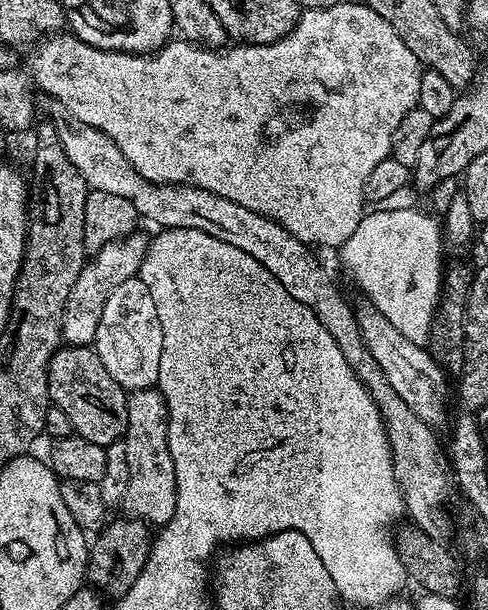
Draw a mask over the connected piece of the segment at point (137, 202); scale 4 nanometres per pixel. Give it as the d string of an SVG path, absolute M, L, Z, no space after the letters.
M50 102L48 118L57 127L59 141L65 146L67 161L83 173L83 181L90 191L102 190L104 193L113 193L118 197L130 199L142 220L150 219L158 223L158 228L168 229L199 229L211 237L219 237L219 241L227 241L227 245L235 245L235 249L243 249L247 257L255 257L267 273L271 273L307 309L319 317L323 329L335 337L335 345L339 345L339 353L351 365L355 377L369 390L369 395L385 422L387 441L391 449L391 461L395 469L395 477L401 486L401 496L405 502L405 515L410 519L412 526L423 529L432 539L444 540L449 527L445 518L449 515L449 502L455 496L455 483L451 478L451 464L437 445L437 439L430 424L424 423L415 413L411 413L408 405L403 405L399 393L391 389L391 381L379 369L375 357L367 349L361 336L361 326L357 323L357 311L352 308L335 280L329 276L329 271L317 260L318 252L312 246L299 241L287 229L274 219L267 219L233 201L227 201L210 191L198 187L182 187L171 183L149 183L137 173L123 157L119 145L107 137L99 129L91 125L83 125L83 121L75 118L62 103Z

